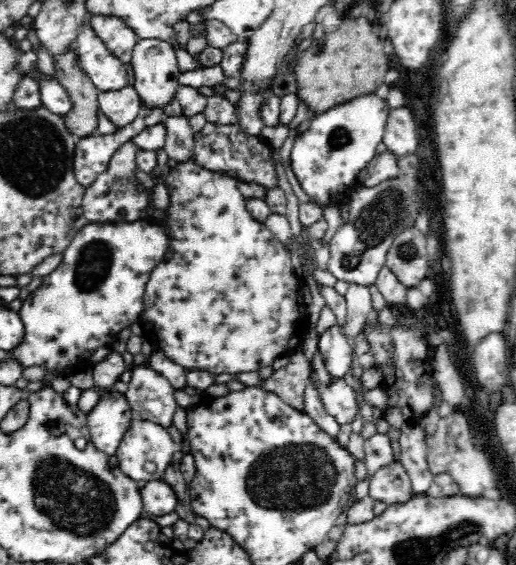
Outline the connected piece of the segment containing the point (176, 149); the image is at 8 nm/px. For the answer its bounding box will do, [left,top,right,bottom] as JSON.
[160,115,194,162]

